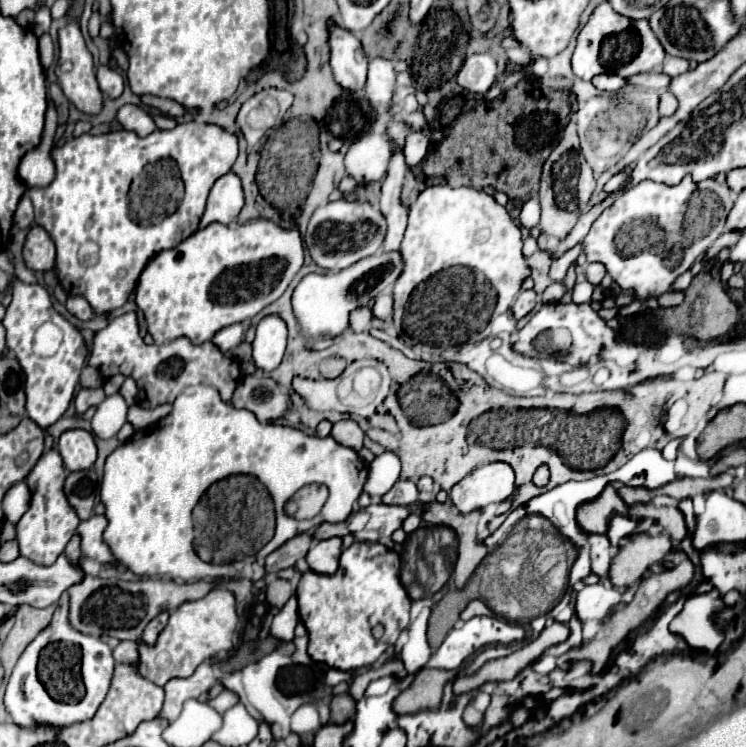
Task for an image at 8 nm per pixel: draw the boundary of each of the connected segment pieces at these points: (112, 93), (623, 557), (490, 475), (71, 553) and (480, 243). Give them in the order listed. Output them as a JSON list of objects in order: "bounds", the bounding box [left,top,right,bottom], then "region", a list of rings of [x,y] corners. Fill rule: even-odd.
[{"bounds":[98,66,124,98],"region":[[[98,66],[98,84],[100,84],[100,90],[108,96],[108,98],[118,98],[124,90],[124,80],[118,72],[110,70],[108,66]]]},{"bounds":[610,534,672,588],"region":[[[640,534],[638,538],[630,540],[630,544],[622,546],[610,566],[610,582],[616,588],[632,588],[636,586],[644,572],[650,570],[652,564],[662,562],[672,550],[670,536],[658,534]]]},{"bounds":[450,462,514,514],"region":[[[504,462],[482,464],[466,478],[462,478],[452,490],[450,500],[462,512],[470,514],[492,502],[502,502],[514,492],[514,472]]]},{"bounds":[64,534,80,562],"region":[[[74,534],[74,536],[70,538],[64,554],[70,558],[70,562],[78,562],[78,558],[80,558],[80,536],[78,536],[78,534]]]},{"bounds":[392,184,532,325],"region":[[[448,184],[426,188],[410,206],[408,228],[404,232],[400,254],[404,260],[404,270],[392,288],[393,320],[396,325],[402,322],[402,306],[406,304],[406,298],[414,286],[438,270],[468,266],[480,274],[486,274],[488,282],[498,290],[498,316],[512,308],[522,284],[532,274],[532,268],[522,254],[520,226],[512,220],[508,210],[496,202],[494,196],[476,188],[452,188]]]}]

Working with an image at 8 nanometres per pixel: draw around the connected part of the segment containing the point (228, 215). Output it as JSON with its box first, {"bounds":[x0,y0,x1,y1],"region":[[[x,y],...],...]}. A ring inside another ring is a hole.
{"bounds":[200,172,244,228],"region":[[[228,172],[222,178],[218,178],[216,184],[212,186],[206,212],[200,220],[200,228],[206,228],[212,222],[220,222],[220,224],[234,222],[242,206],[244,206],[242,182],[234,172]]]}

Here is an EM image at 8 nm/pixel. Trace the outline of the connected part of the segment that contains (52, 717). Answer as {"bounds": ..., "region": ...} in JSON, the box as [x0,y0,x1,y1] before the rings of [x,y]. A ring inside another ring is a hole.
{"bounds":[4,594,114,728],"region":[[[62,594],[52,622],[28,644],[8,680],[4,704],[12,722],[20,728],[66,728],[92,720],[108,694],[114,672],[112,650],[100,638],[82,634],[70,624],[68,604],[70,596]]]}

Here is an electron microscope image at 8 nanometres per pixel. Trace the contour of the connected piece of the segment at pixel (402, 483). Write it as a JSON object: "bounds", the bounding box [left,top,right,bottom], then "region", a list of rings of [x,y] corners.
{"bounds":[382,480,418,506],"region":[[[398,480],[390,492],[382,496],[384,504],[400,504],[400,506],[410,506],[418,502],[418,488],[410,480]]]}

